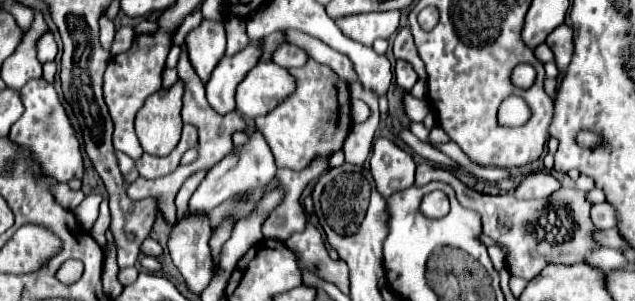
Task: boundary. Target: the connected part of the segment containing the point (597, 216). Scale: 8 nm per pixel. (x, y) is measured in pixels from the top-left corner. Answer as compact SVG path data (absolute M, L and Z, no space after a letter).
M608 203L592 205L590 219L592 219L596 229L612 229L612 227L616 227L616 213L614 213L614 207L610 207Z

